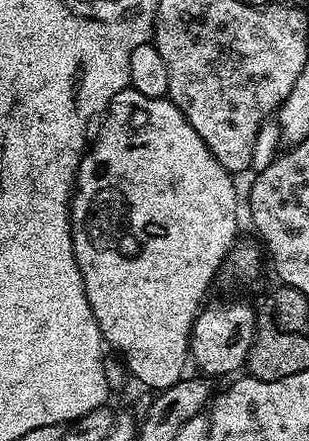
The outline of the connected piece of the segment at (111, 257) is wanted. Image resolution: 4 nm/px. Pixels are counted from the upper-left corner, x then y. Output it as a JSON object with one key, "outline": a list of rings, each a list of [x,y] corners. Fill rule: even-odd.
{"outline":[[[124,88],[109,103],[103,119],[100,121],[101,133],[97,141],[90,143],[85,149],[85,156],[77,167],[77,182],[73,189],[73,199],[69,202],[69,221],[71,222],[71,242],[75,250],[75,262],[79,266],[79,274],[83,276],[83,286],[87,294],[87,302],[91,306],[91,314],[95,314],[95,322],[101,331],[101,339],[106,345],[114,348],[123,361],[128,375],[133,376],[141,384],[146,384],[152,390],[170,388],[175,382],[183,379],[186,371],[185,360],[190,359],[189,338],[193,335],[193,321],[197,319],[198,312],[203,307],[201,299],[205,291],[213,284],[217,272],[222,271],[225,257],[229,255],[230,248],[238,239],[237,233],[237,188],[233,185],[234,177],[225,169],[207,150],[203,138],[195,134],[191,122],[173,101],[166,98],[147,98],[147,94],[139,94],[134,88]]]}

